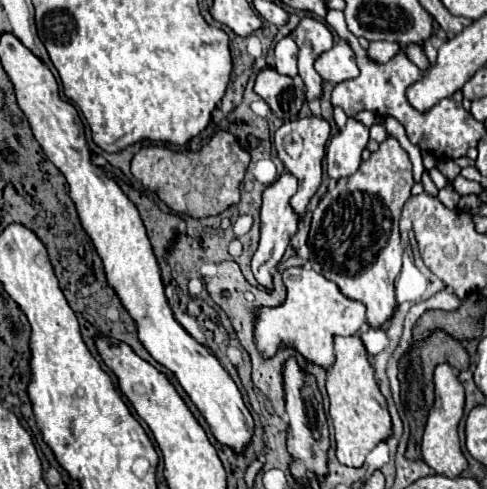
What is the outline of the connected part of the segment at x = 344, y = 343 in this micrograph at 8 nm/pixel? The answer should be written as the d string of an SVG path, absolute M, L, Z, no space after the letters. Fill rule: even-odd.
M358 336L334 340L336 362L328 370L328 396L330 396L330 418L336 430L336 456L344 466L360 468L364 464L366 454L378 446L380 442L392 436L392 422L386 406L386 398L382 396L378 382L374 378L374 370L366 358L366 350Z

